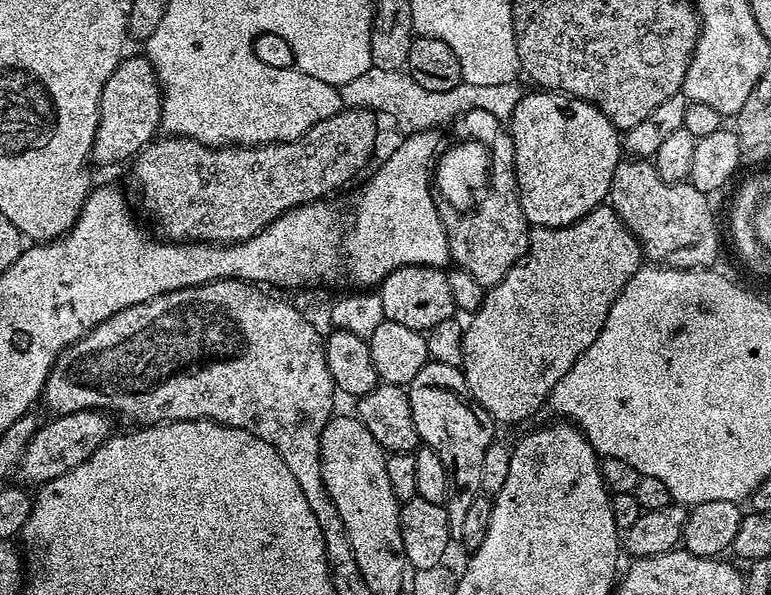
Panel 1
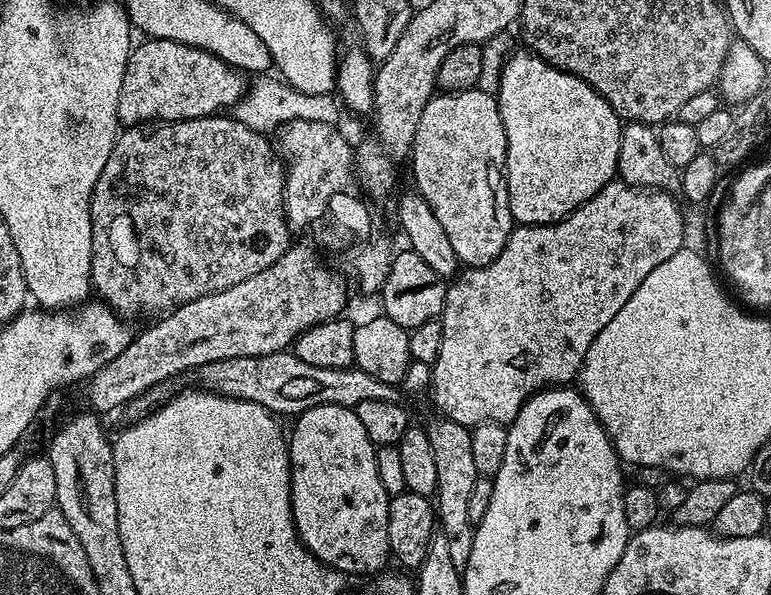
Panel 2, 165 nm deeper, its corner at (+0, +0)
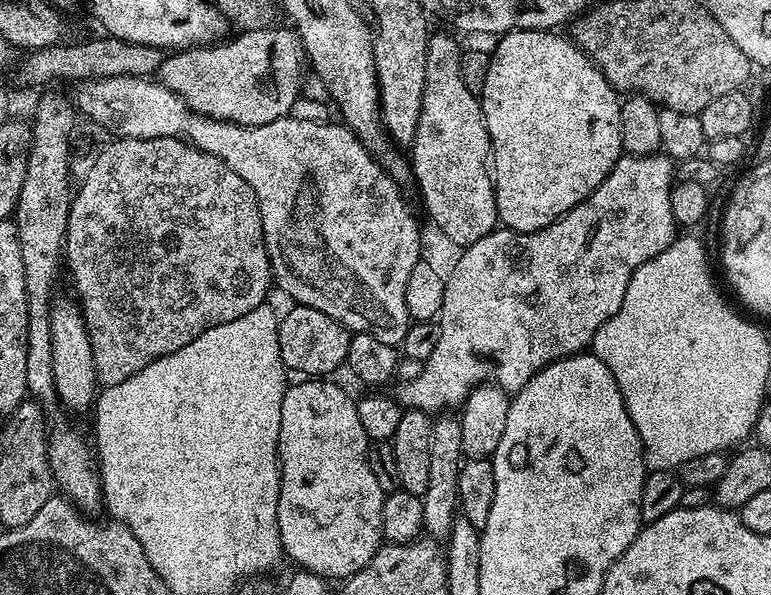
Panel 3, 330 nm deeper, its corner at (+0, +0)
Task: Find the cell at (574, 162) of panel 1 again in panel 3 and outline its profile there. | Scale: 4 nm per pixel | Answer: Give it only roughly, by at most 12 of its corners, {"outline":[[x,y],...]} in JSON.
{"outline":[[521,28],[478,93],[496,215],[549,228],[620,161],[620,105],[567,35]]}

